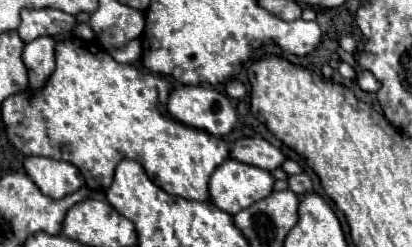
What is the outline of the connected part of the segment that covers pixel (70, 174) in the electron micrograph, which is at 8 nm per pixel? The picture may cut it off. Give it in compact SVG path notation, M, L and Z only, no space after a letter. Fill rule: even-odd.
M26 158L24 168L36 186L50 198L64 198L84 186L84 180L76 166L64 160L52 158Z

